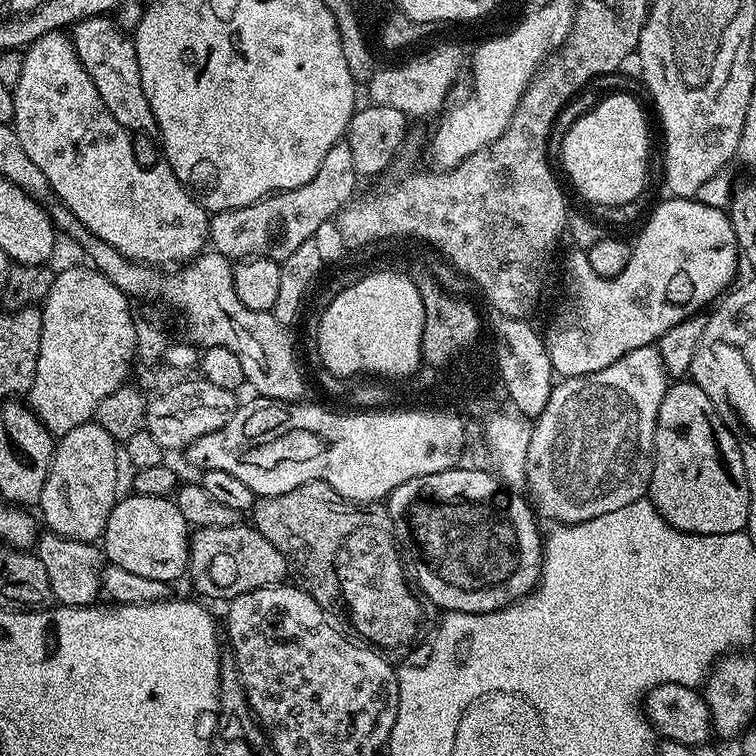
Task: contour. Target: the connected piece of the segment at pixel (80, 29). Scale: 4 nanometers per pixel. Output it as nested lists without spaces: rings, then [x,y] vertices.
[[[107,15],[91,16],[79,20],[70,29],[72,46],[78,56],[78,62],[90,74],[90,82],[94,82],[94,90],[102,94],[102,102],[106,102],[106,110],[114,114],[114,122],[118,122],[130,134],[136,132],[157,131],[156,119],[150,110],[150,102],[146,98],[146,90],[142,90],[142,74],[138,70],[138,54],[131,35],[123,36]]]

